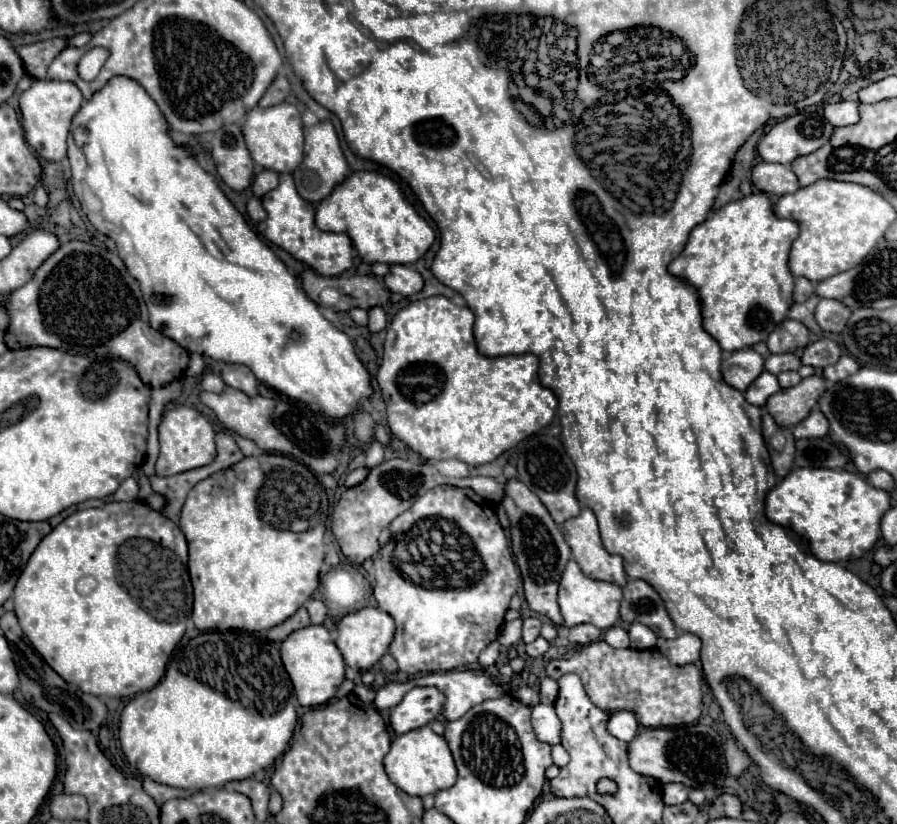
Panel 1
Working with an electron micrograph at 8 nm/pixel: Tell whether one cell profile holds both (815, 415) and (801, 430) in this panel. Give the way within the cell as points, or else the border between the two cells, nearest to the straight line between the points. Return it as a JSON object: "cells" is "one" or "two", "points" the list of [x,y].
{"cells":"one","points":[[808,433]]}

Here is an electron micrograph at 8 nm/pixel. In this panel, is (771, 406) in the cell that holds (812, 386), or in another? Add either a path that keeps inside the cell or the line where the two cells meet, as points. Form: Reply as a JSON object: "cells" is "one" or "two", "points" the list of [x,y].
{"cells":"one","points":[[793,403]]}

